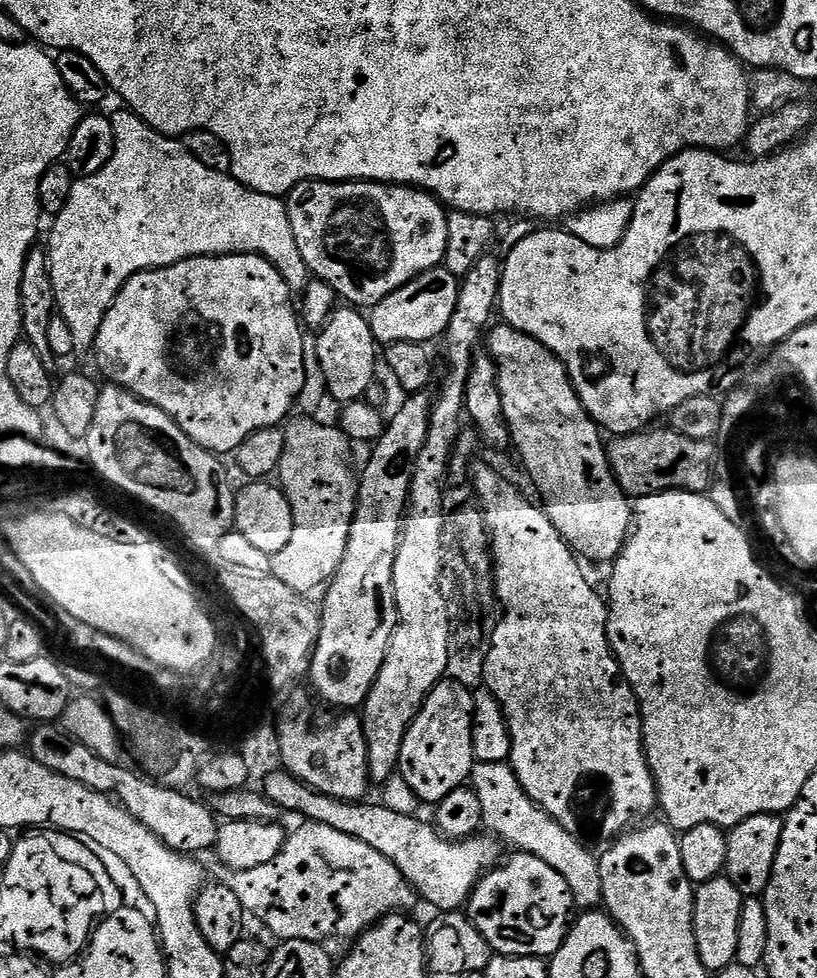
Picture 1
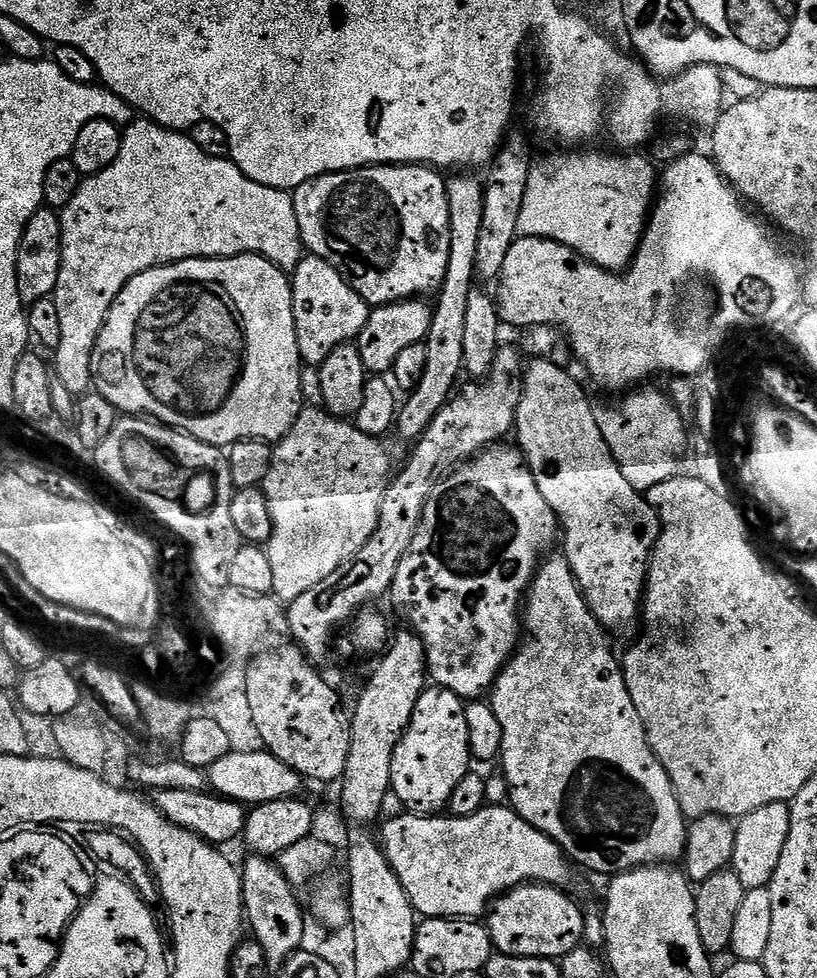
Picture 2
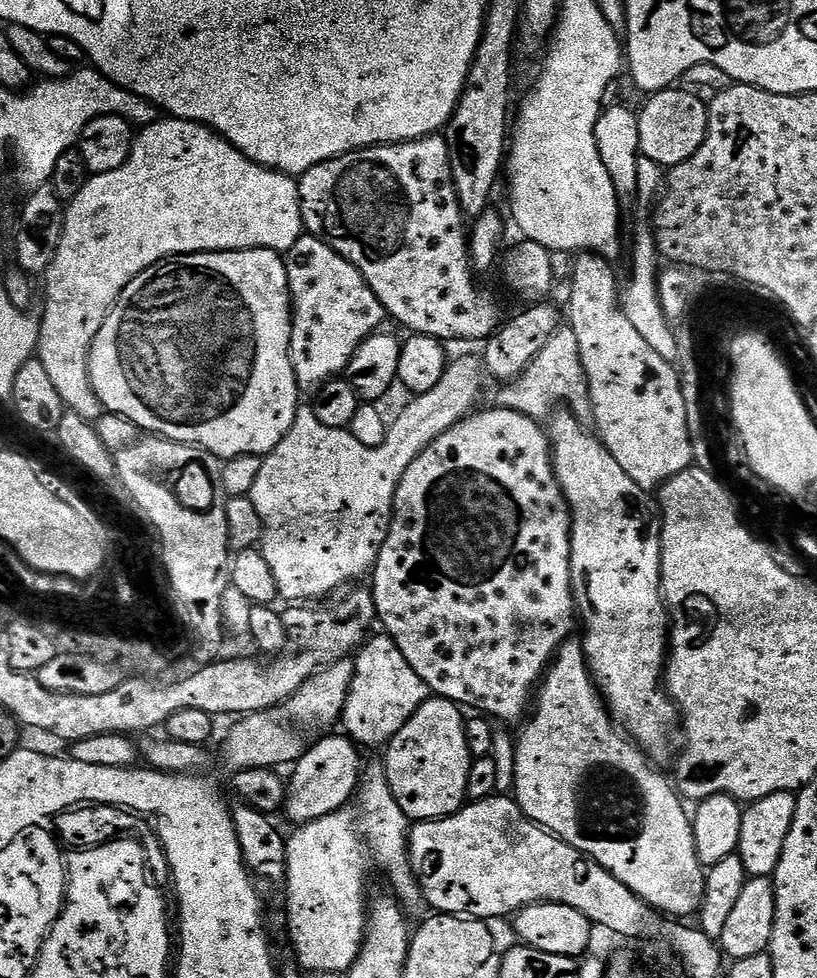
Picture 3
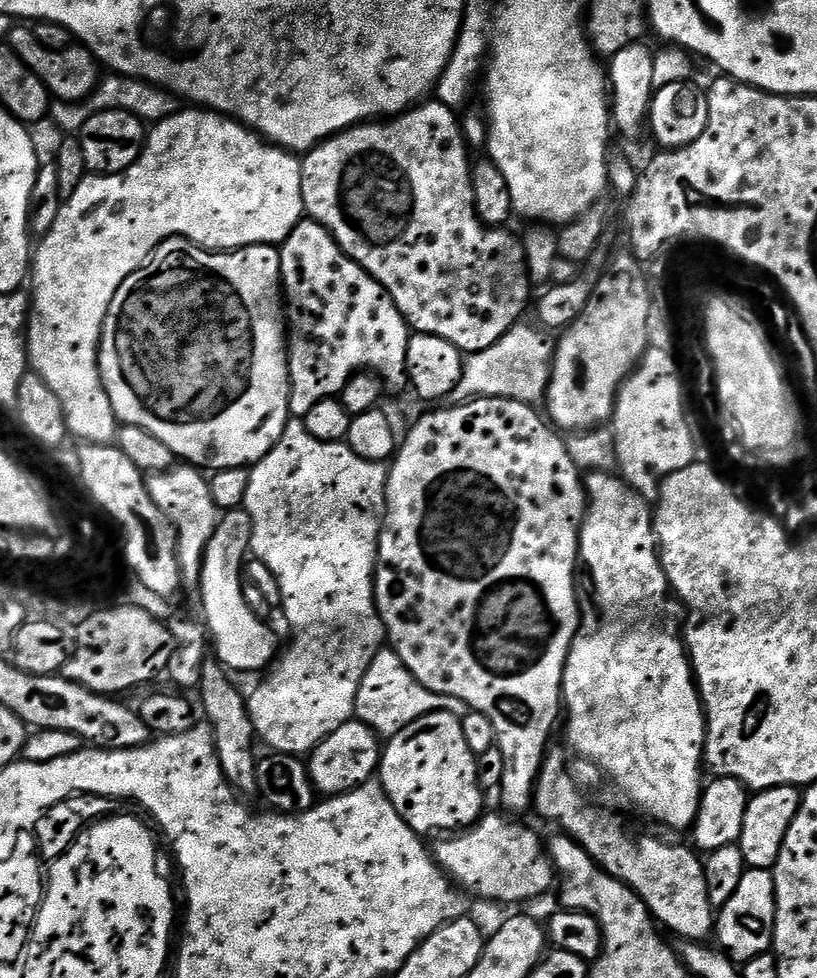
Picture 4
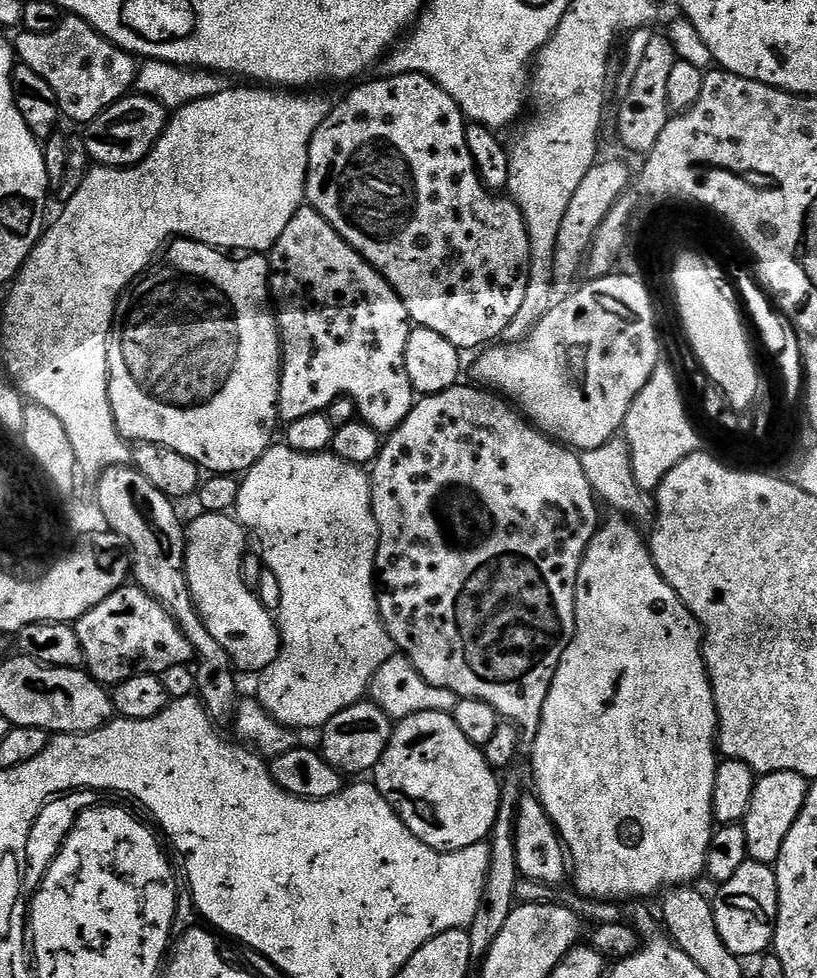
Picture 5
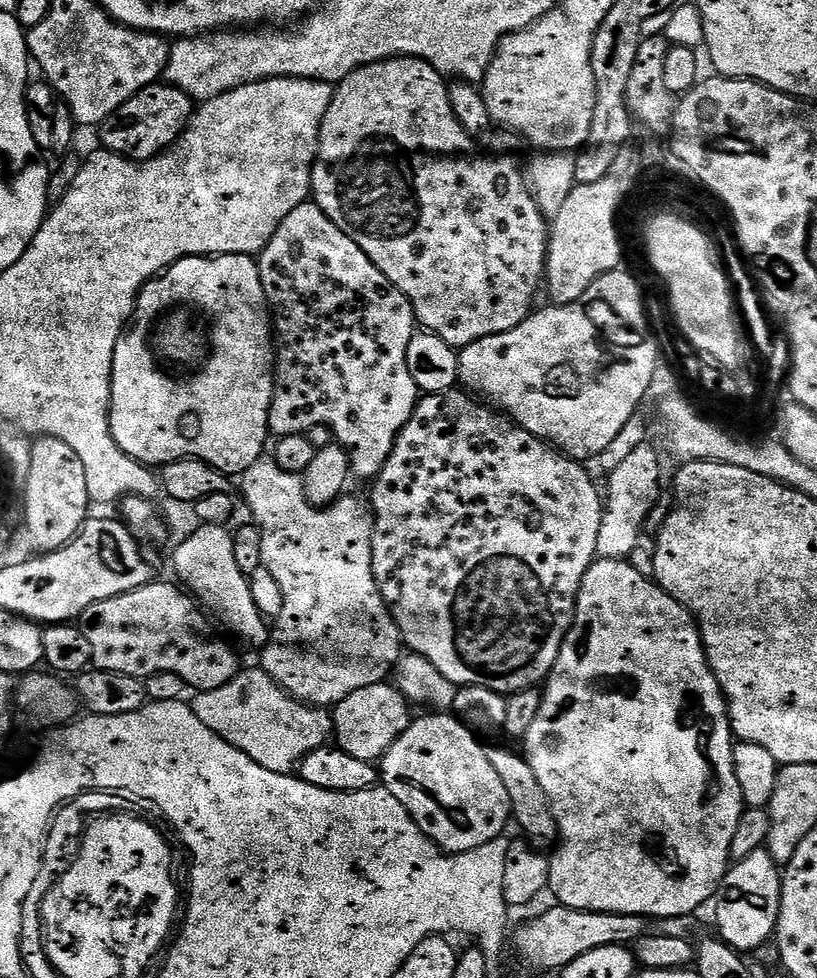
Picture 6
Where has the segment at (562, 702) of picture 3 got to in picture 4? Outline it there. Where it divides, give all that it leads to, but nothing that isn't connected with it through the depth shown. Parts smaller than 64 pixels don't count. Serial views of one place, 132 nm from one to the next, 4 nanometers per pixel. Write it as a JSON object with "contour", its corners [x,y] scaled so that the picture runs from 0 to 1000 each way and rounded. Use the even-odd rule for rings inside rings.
{"contour":[[[676,767],[672,768],[670,772],[667,772],[666,781],[661,784],[661,793],[656,797],[656,813],[654,815],[654,826],[655,829],[661,829],[668,837],[677,838],[677,840],[681,842],[683,846],[685,846],[682,848],[689,849],[692,852],[694,852],[694,854],[701,855],[701,857],[704,857],[705,859],[705,862],[711,863],[715,868],[725,874],[725,878],[728,879],[729,882],[739,889],[739,891],[747,893],[747,895],[749,896],[755,896],[759,901],[763,902],[763,904],[771,905],[772,908],[776,909],[777,912],[781,913],[781,915],[783,915],[783,917],[786,918],[786,922],[791,922],[791,926],[793,927],[794,933],[798,934],[799,938],[802,938],[802,940],[807,942],[807,944],[812,946],[814,950],[816,950],[815,948],[818,948],[825,956],[832,957],[831,960],[834,962],[851,961],[853,963],[862,963],[868,960],[865,957],[870,958],[873,956],[874,929],[871,923],[869,922],[869,914],[864,910],[864,894],[862,893],[862,885],[858,876],[853,874],[853,872],[848,870],[846,866],[843,866],[845,868],[842,868],[836,867],[836,865],[832,863],[816,863],[815,860],[807,859],[807,857],[803,855],[777,855],[777,853],[774,852],[771,848],[769,848],[767,840],[764,839],[756,831],[743,830],[743,828],[739,826],[728,826],[728,824],[725,823],[717,815],[715,815],[715,810],[712,807],[709,806],[707,803],[705,803],[704,796],[700,794],[698,790],[695,790],[695,785],[693,782],[690,782],[690,773],[685,769],[679,769],[679,767]]]}

